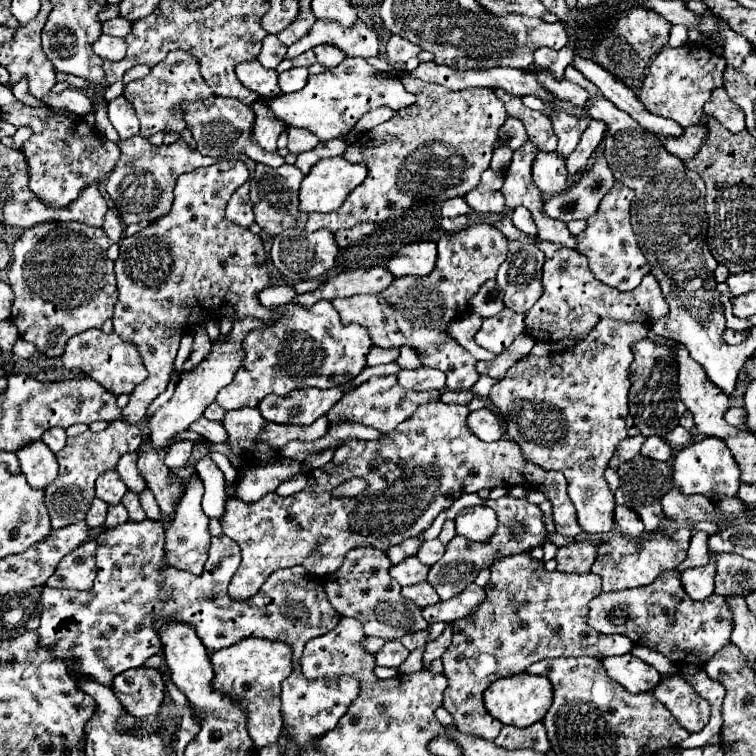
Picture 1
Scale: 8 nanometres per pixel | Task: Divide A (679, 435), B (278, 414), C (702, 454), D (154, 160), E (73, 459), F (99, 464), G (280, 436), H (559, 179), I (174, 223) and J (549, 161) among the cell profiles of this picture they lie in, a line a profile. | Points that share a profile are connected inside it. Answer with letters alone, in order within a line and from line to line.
A
B
C
D
E F
G
H J
I

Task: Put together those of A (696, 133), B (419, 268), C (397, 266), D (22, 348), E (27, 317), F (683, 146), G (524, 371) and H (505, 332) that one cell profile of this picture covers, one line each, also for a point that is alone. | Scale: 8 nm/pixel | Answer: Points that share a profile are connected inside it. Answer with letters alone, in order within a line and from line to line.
A F
B C
D
E
G
H

